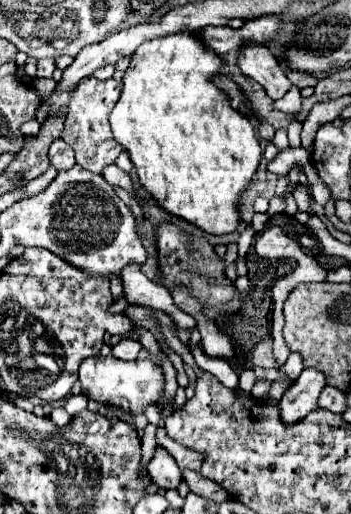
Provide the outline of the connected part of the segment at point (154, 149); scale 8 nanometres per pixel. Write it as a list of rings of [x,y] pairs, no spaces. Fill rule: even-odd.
[[[177,32],[143,42],[131,56],[131,64],[123,76],[121,98],[109,116],[111,132],[127,150],[137,170],[139,186],[151,200],[169,214],[215,236],[229,234],[239,226],[241,196],[261,160],[261,146],[251,120],[233,110],[225,92],[211,82],[211,78],[221,72],[223,64],[225,62],[215,52],[207,50],[191,32]]]

